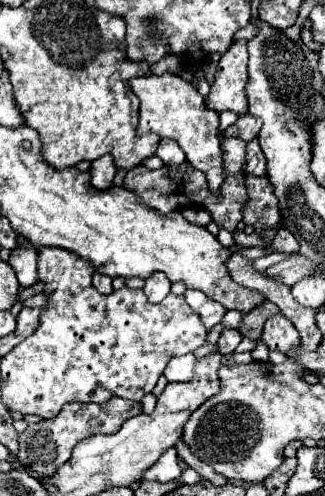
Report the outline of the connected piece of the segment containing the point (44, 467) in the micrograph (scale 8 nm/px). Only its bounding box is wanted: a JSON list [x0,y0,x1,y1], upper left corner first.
[17,398,141,476]

